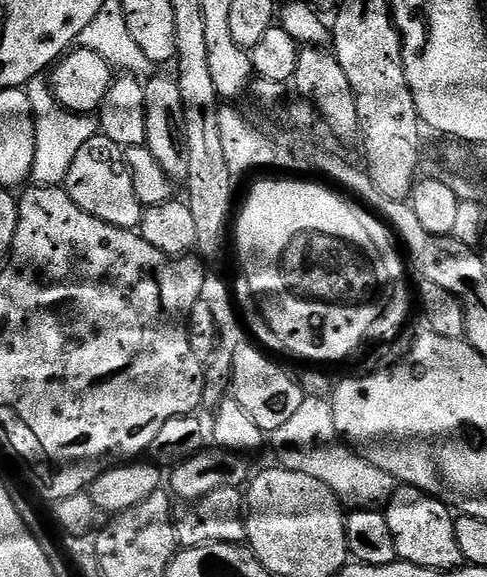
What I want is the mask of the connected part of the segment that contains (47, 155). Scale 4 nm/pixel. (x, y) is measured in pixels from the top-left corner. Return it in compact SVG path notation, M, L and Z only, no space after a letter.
M47 77L32 79L27 87L28 99L32 105L32 115L36 121L36 143L34 144L34 168L31 181L38 186L60 186L66 172L70 172L70 164L74 164L74 156L78 156L82 144L98 133L98 122L87 114L71 114L60 105L52 94Z

